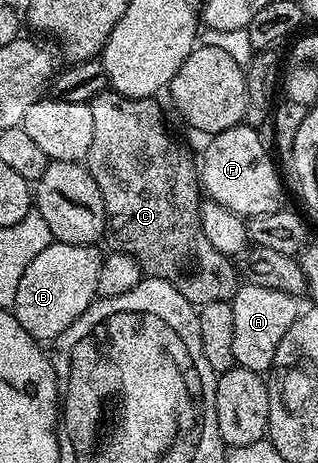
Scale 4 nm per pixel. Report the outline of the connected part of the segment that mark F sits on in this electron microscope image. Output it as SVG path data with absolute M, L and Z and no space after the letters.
M243 122L235 128L213 133L209 140L202 164L200 160L200 184L209 199L243 218L283 211L282 180L274 165L275 157L271 149L264 146L259 129Z

